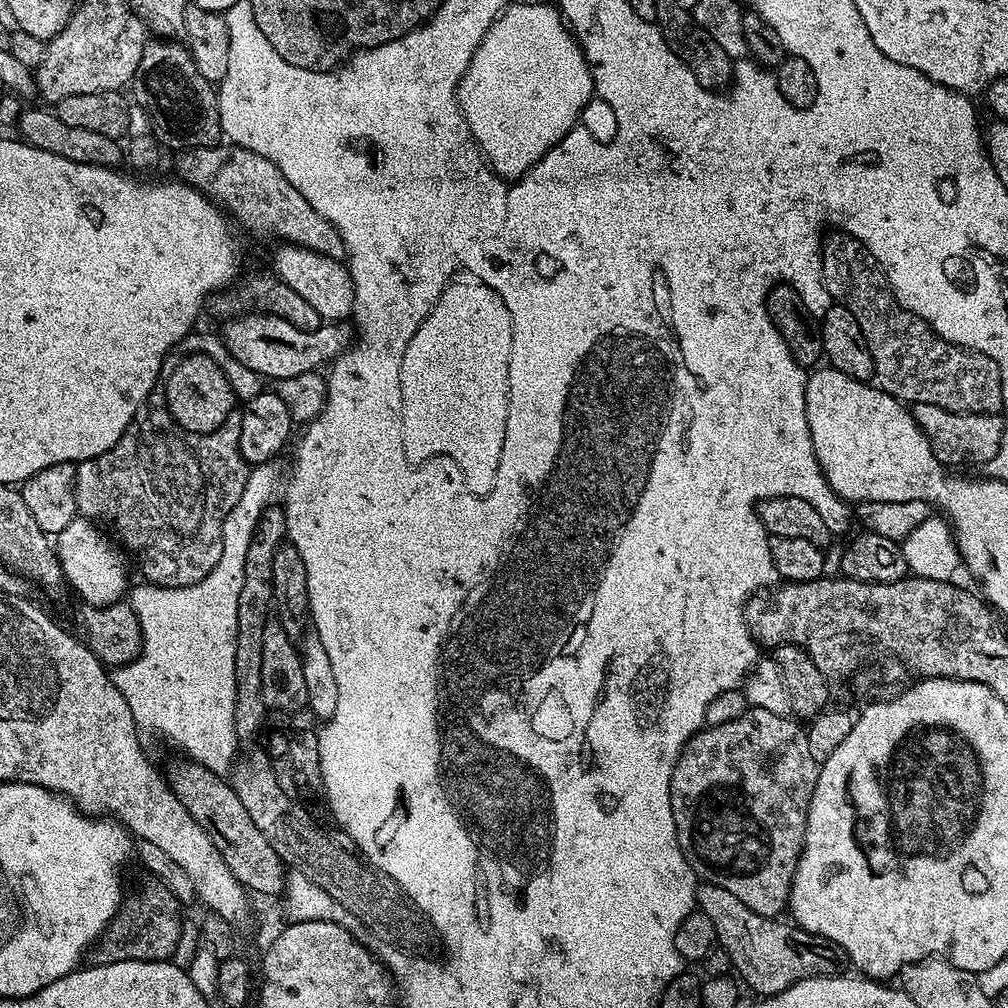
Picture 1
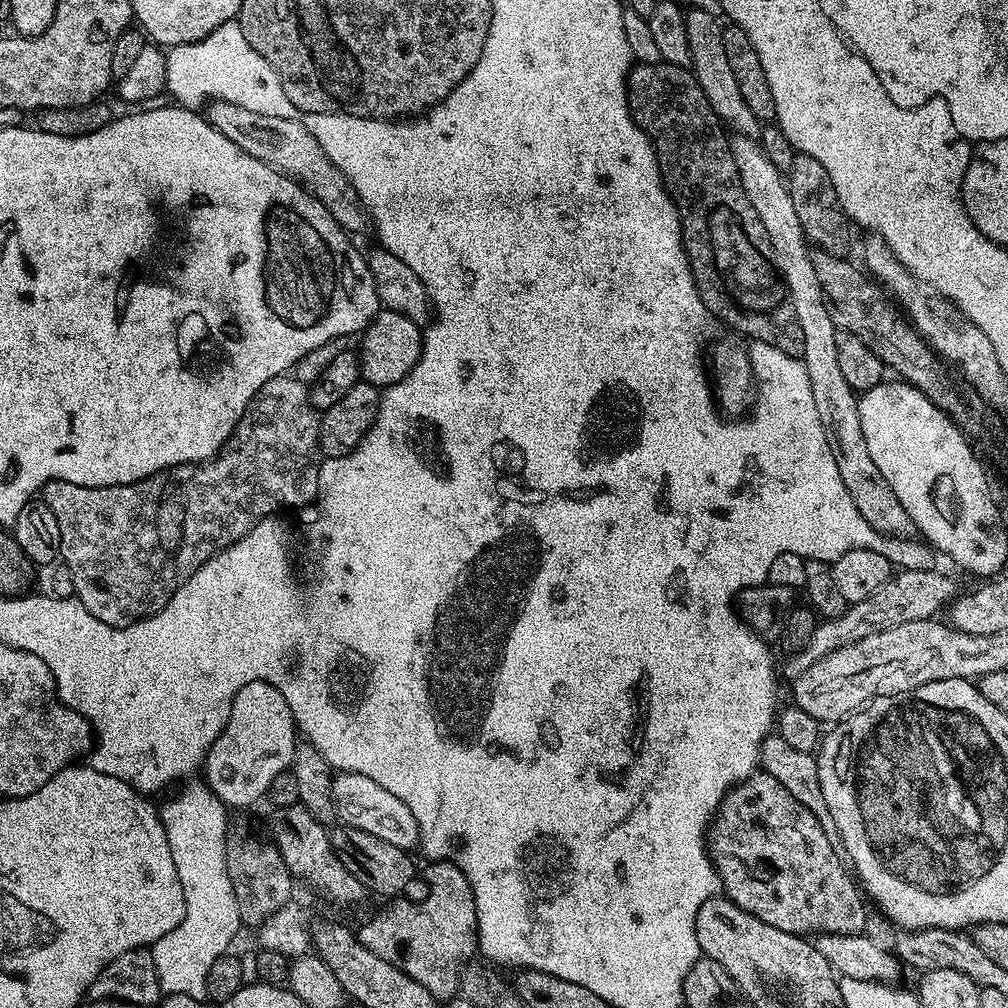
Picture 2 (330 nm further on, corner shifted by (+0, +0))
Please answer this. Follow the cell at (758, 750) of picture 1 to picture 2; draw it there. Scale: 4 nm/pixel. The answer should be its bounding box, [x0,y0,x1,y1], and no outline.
[706,772,868,936]

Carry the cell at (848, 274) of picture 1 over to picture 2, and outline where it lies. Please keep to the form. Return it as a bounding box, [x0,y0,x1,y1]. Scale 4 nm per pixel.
[684,6,760,137]

